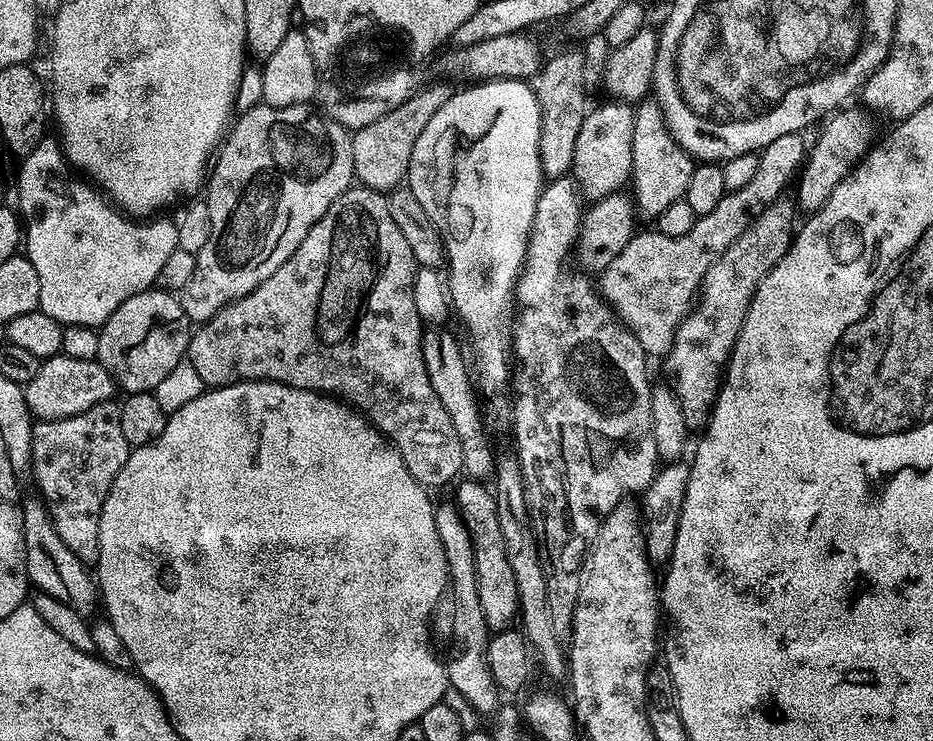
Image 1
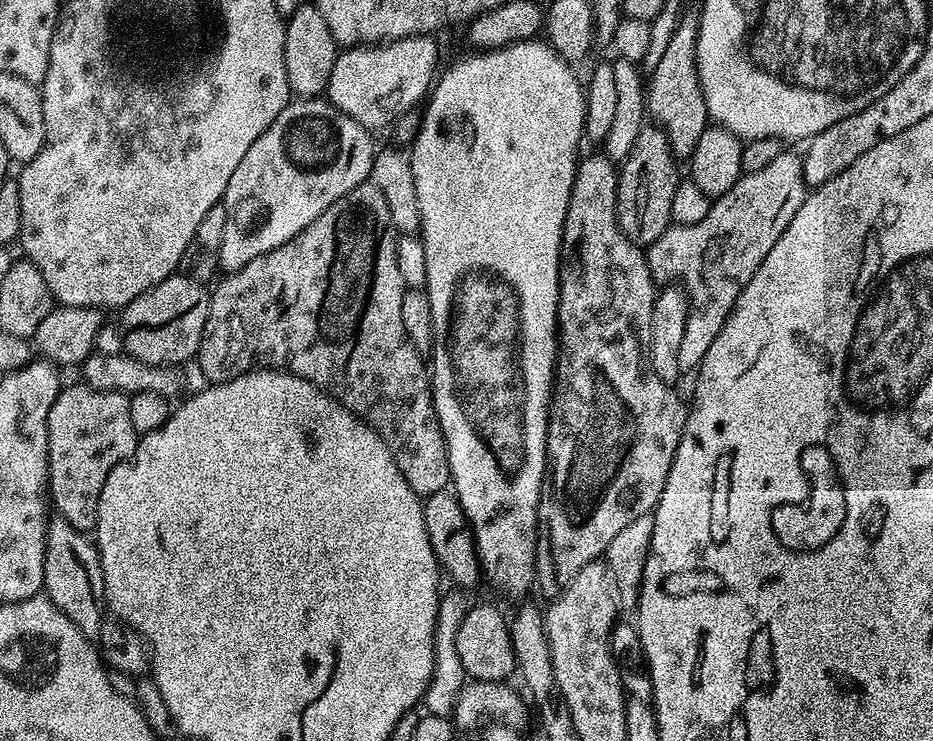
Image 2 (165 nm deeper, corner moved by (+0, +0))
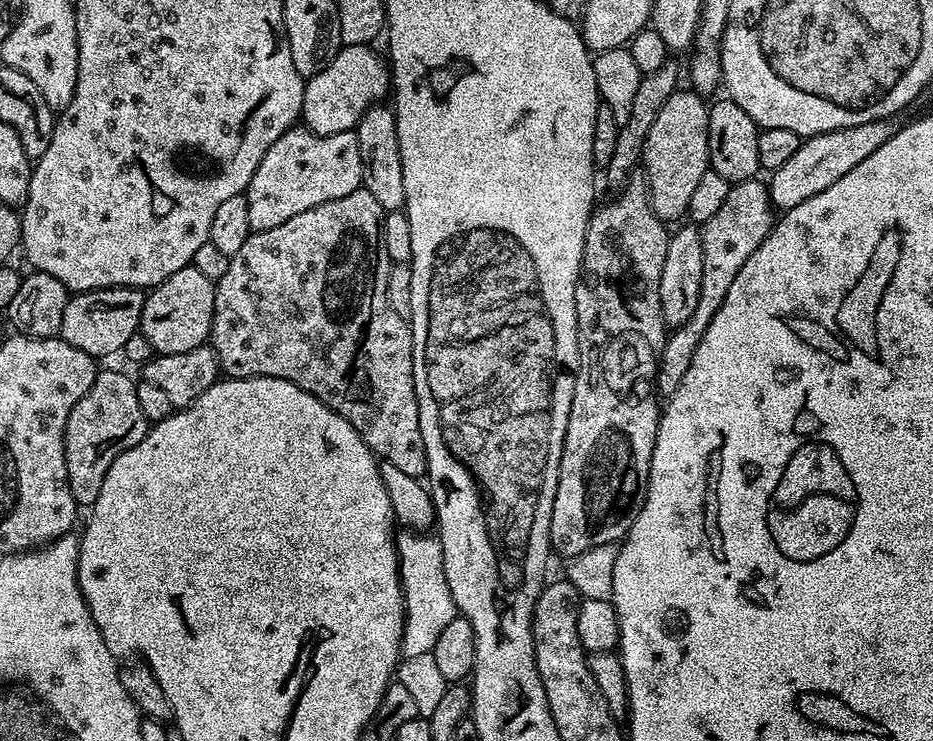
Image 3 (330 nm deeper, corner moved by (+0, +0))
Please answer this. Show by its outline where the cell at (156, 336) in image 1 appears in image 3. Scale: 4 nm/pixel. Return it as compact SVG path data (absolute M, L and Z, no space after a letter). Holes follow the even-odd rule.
M191 266L178 270L145 295L139 332L150 342L153 353L186 354L211 337L215 297L216 285L206 274Z

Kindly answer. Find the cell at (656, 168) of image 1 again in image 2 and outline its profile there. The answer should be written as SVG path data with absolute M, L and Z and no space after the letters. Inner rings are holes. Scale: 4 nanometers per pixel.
M685 11L674 30L674 38L670 38L670 46L662 53L662 59L658 66L650 73L646 82L646 112L651 123L662 129L668 138L668 146L673 157L691 157L694 146L698 146L698 138L702 138L704 129L709 127L708 111L704 95L700 89L700 79L696 73L696 39L698 38L698 26L700 17L695 11Z

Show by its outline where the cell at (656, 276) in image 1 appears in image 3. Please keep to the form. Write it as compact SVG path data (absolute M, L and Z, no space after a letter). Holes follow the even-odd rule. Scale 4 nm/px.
M760 178L743 180L741 184L733 184L730 194L726 194L726 203L722 210L714 214L700 228L700 241L702 242L702 290L698 294L698 306L694 314L679 328L675 329L665 339L664 348L660 351L660 367L656 373L656 390L661 397L667 398L678 390L686 370L690 370L690 362L694 359L694 350L698 350L698 342L702 342L702 334L706 326L718 314L718 306L722 306L722 298L726 298L726 290L738 278L738 270L746 266L746 258L762 246L762 242L770 234L774 223L774 205L768 195L768 184Z

